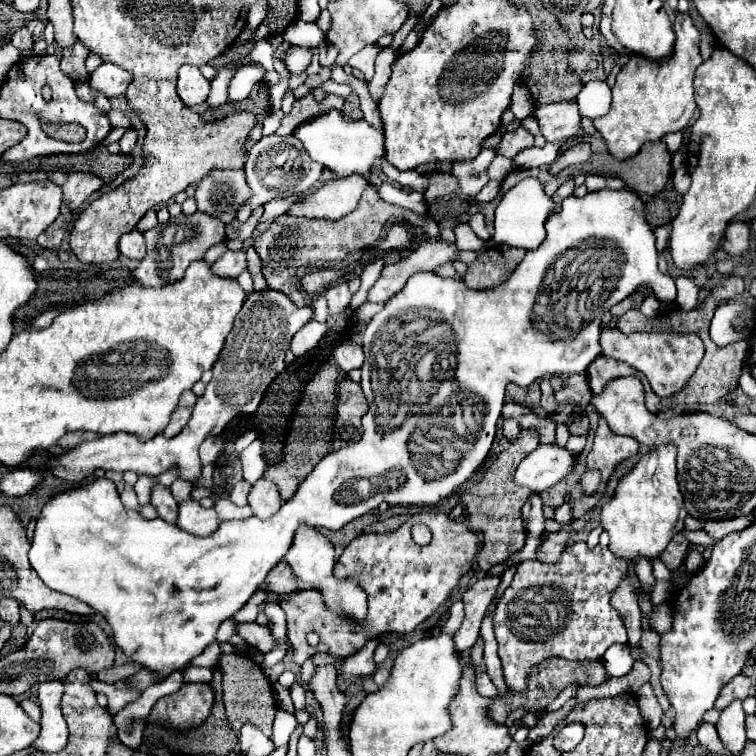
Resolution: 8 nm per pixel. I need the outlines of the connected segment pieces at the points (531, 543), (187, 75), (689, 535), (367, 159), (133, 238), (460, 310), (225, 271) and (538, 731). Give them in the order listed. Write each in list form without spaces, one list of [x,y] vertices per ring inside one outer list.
[[[528,536],[525,546],[521,550],[511,553],[509,557],[517,558],[516,560],[518,563],[524,560],[537,560],[536,553],[539,544],[541,544],[541,539],[539,537]]]
[[[183,66],[179,68],[179,78],[177,78],[177,94],[183,100],[185,106],[197,106],[209,96],[209,80],[201,76],[199,68],[195,66]]]
[[[681,530],[679,532],[687,542],[691,542],[693,546],[695,544],[703,544],[703,546],[709,546],[711,544],[711,538],[707,536],[707,532],[703,532],[703,530]]]
[[[331,110],[319,118],[313,118],[301,124],[301,128],[295,130],[295,136],[303,142],[311,160],[323,164],[339,178],[345,178],[351,174],[363,174],[369,178],[369,168],[385,152],[381,130],[375,130],[365,120],[347,120],[347,116],[339,110]]]
[[[131,230],[119,238],[119,250],[127,258],[141,260],[145,256],[145,238],[139,230]]]
[[[601,190],[601,192],[589,192],[583,198],[577,196],[569,196],[563,200],[561,212],[555,212],[549,216],[547,224],[547,238],[541,242],[541,246],[533,252],[527,252],[525,258],[521,260],[519,268],[515,268],[515,272],[503,282],[499,284],[499,288],[491,288],[491,290],[471,290],[467,288],[461,280],[457,278],[441,278],[435,272],[417,272],[415,276],[411,276],[407,280],[407,284],[391,298],[385,302],[383,310],[377,312],[371,322],[367,324],[365,330],[365,338],[363,338],[363,354],[365,354],[365,362],[361,366],[363,376],[361,376],[361,388],[363,394],[367,398],[369,404],[369,412],[363,416],[363,436],[359,442],[345,446],[337,452],[327,454],[315,468],[313,472],[299,484],[295,496],[291,500],[287,500],[281,510],[271,518],[271,520],[259,520],[255,516],[247,518],[247,520],[225,520],[219,524],[217,532],[213,532],[211,536],[191,536],[187,532],[183,532],[181,528],[163,522],[161,518],[155,520],[145,520],[141,516],[141,512],[137,510],[127,510],[119,498],[119,492],[115,488],[115,484],[107,478],[97,478],[95,482],[87,482],[81,484],[77,488],[69,488],[65,492],[59,492],[55,496],[51,496],[43,510],[41,516],[37,518],[37,528],[31,540],[31,550],[29,550],[29,562],[33,566],[33,570],[39,574],[39,578],[53,590],[69,594],[77,600],[83,600],[85,604],[89,604],[93,610],[101,612],[105,616],[105,620],[111,624],[113,628],[113,638],[115,644],[135,662],[145,664],[145,668],[157,670],[161,674],[161,678],[165,678],[167,674],[175,672],[175,670],[183,670],[183,666],[187,666],[195,656],[199,656],[209,644],[215,642],[219,624],[227,618],[231,618],[235,612],[239,612],[245,602],[253,596],[253,592],[263,584],[265,576],[269,574],[269,570],[283,560],[283,556],[287,554],[287,550],[293,544],[293,536],[295,530],[305,524],[311,528],[327,528],[327,530],[341,530],[347,522],[375,510],[383,500],[387,500],[393,506],[399,504],[421,504],[421,506],[433,506],[443,502],[445,498],[449,498],[461,484],[465,484],[483,464],[483,460],[487,458],[493,440],[495,440],[495,430],[497,430],[497,418],[501,414],[501,406],[503,406],[503,396],[505,396],[505,386],[509,382],[515,382],[521,388],[527,388],[531,382],[535,382],[537,378],[549,378],[549,376],[573,376],[573,374],[583,374],[587,370],[587,366],[599,356],[601,348],[599,348],[599,332],[601,332],[601,318],[607,310],[611,310],[615,304],[619,304],[621,300],[625,300],[631,292],[635,292],[641,284],[649,286],[653,290],[653,294],[659,302],[673,302],[677,297],[677,289],[674,279],[669,274],[661,274],[657,268],[657,250],[655,250],[655,236],[651,232],[651,228],[645,222],[645,212],[643,212],[643,200],[631,192],[631,190]]]
[[[227,250],[217,262],[211,264],[211,272],[215,272],[221,278],[237,278],[245,268],[247,268],[247,258],[243,250],[239,252]]]
[[[569,700],[569,702],[565,702],[565,706],[563,706],[561,710],[557,710],[557,712],[547,712],[545,716],[539,716],[537,726],[529,730],[529,738],[531,738],[533,742],[539,742],[539,740],[543,740],[545,736],[549,736],[551,730],[567,716],[567,712],[569,712],[573,706],[575,706],[575,702]]]

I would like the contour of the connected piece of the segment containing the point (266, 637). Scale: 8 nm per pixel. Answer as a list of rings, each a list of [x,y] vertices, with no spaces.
[[[255,622],[251,624],[239,624],[239,636],[243,636],[251,646],[255,646],[257,650],[261,650],[263,654],[269,652],[275,646],[275,636],[271,636],[271,632],[267,632],[265,626],[259,626]]]

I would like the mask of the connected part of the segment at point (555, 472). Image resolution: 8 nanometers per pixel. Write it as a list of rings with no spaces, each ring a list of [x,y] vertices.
[[[541,444],[533,450],[515,472],[515,484],[531,488],[533,492],[555,486],[573,464],[573,454],[557,444]]]

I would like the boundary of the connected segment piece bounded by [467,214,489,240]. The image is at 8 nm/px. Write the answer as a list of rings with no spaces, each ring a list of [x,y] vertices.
[[[473,214],[473,216],[471,216],[471,220],[469,220],[467,224],[471,226],[471,230],[473,230],[477,236],[481,236],[481,238],[487,238],[487,240],[489,240],[489,232],[487,232],[487,228],[485,228],[483,214]]]

